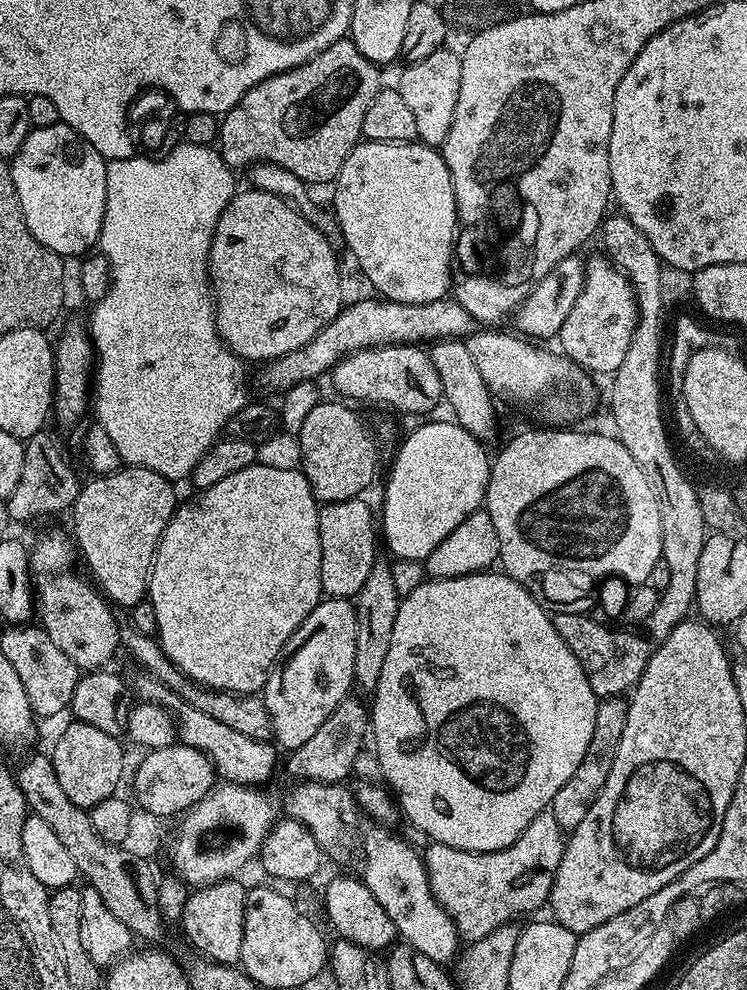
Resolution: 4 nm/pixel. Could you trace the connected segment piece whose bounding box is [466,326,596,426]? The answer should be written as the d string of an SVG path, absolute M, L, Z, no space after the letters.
M484 326L479 330L473 331L467 337L466 343L470 350L470 355L474 357L474 362L478 365L478 371L482 373L482 382L492 392L493 397L501 401L513 400L516 404L544 404L545 421L551 422L556 426L572 426L576 419L584 411L591 410L592 399L596 392L592 389L593 377L578 365L572 363L567 356L559 351L547 352L547 347L537 346L531 339L521 338L519 335L508 332L491 332L491 327Z

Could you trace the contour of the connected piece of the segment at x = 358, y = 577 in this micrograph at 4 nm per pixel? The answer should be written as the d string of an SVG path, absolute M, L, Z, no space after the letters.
M357 498L326 504L320 508L318 518L318 534L322 546L322 592L328 598L354 598L358 590L366 583L370 574L370 566L378 563L376 544L378 548L378 520L372 517L372 508L367 499Z

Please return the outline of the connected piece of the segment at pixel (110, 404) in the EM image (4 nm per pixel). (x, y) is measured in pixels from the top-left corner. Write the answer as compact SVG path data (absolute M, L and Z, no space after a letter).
M181 142L170 155L160 160L153 160L152 157L143 154L134 154L130 158L109 160L107 166L106 210L98 248L110 262L112 281L102 299L91 305L92 317L86 320L94 349L94 412L96 408L94 420L109 434L125 465L149 468L173 482L187 481L191 477L194 466L198 466L202 454L209 452L213 444L221 439L230 418L234 418L250 402L248 376L244 373L245 361L229 350L219 330L216 329L216 305L212 294L212 281L208 278L208 255L214 230L218 226L218 218L222 210L226 210L226 206L238 191L237 173L229 168L228 163L220 157L215 147L198 146L187 142Z

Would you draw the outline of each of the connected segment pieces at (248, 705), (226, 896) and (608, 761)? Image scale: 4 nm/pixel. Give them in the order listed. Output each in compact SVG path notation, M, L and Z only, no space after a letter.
M117 609L114 615L116 624L119 626L121 649L126 650L136 660L143 673L162 682L162 686L166 686L174 694L178 694L183 700L190 702L190 706L198 706L198 710L202 710L202 714L210 714L210 718L218 718L218 722L231 726L241 734L246 734L246 738L267 741L273 739L270 710L266 710L263 695L219 692L216 688L206 688L203 684L196 684L182 670L178 670L178 666L174 666L166 658L165 652L160 648L160 643L155 637L144 635L133 626L131 617L125 609Z
M229 878L226 880L218 880L214 884L205 884L197 887L195 891L189 895L186 906L182 910L182 918L179 927L184 928L184 936L190 943L196 947L195 951L201 956L205 956L207 960L213 960L219 964L227 964L236 966L240 963L240 955L242 954L242 930L244 929L244 893L245 885L239 884L239 879Z
M604 698L596 705L594 714L594 734L590 738L590 746L586 746L586 758L578 762L578 770L570 774L566 786L554 794L550 810L558 822L558 826L571 830L586 818L594 798L599 794L600 788L606 786L606 777L610 774L610 766L614 766L614 754L618 754L618 742L622 742L622 730L626 730L626 714L628 713L628 700L624 698Z

